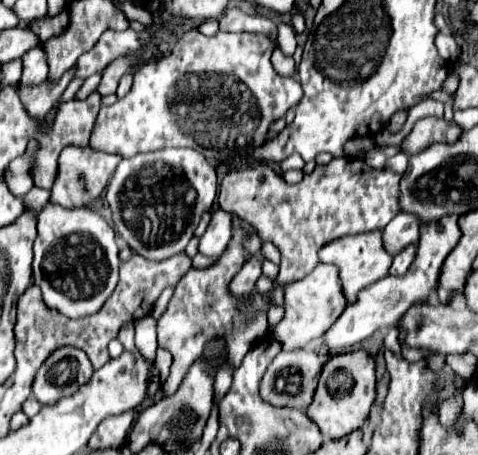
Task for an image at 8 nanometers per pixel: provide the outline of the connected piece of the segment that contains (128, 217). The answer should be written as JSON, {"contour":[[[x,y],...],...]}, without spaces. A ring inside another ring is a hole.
{"contour":[[[163,149],[157,151],[159,159],[151,155],[137,155],[133,159],[121,159],[115,175],[107,187],[107,203],[111,207],[111,219],[117,233],[125,243],[145,259],[161,261],[171,255],[185,251],[189,239],[193,237],[203,211],[209,211],[217,195],[217,175],[215,167],[195,149]]]}

